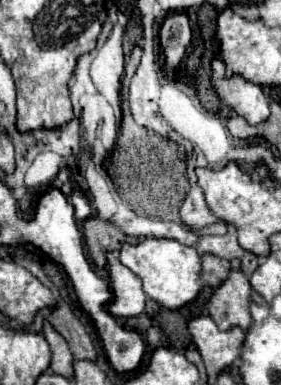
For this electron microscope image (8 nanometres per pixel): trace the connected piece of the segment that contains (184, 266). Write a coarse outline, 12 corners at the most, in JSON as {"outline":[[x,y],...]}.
{"outline":[[176,239],[124,243],[120,261],[162,307],[200,291],[200,255]]}

